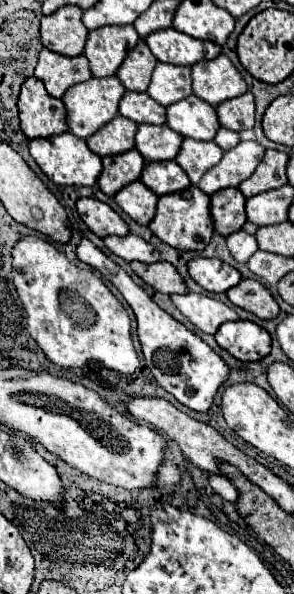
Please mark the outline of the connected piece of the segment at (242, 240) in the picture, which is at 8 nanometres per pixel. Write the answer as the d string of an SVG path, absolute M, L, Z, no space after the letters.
M239 230L227 236L227 248L231 250L233 258L237 258L239 262L247 262L259 250L255 236L247 234L245 230Z

